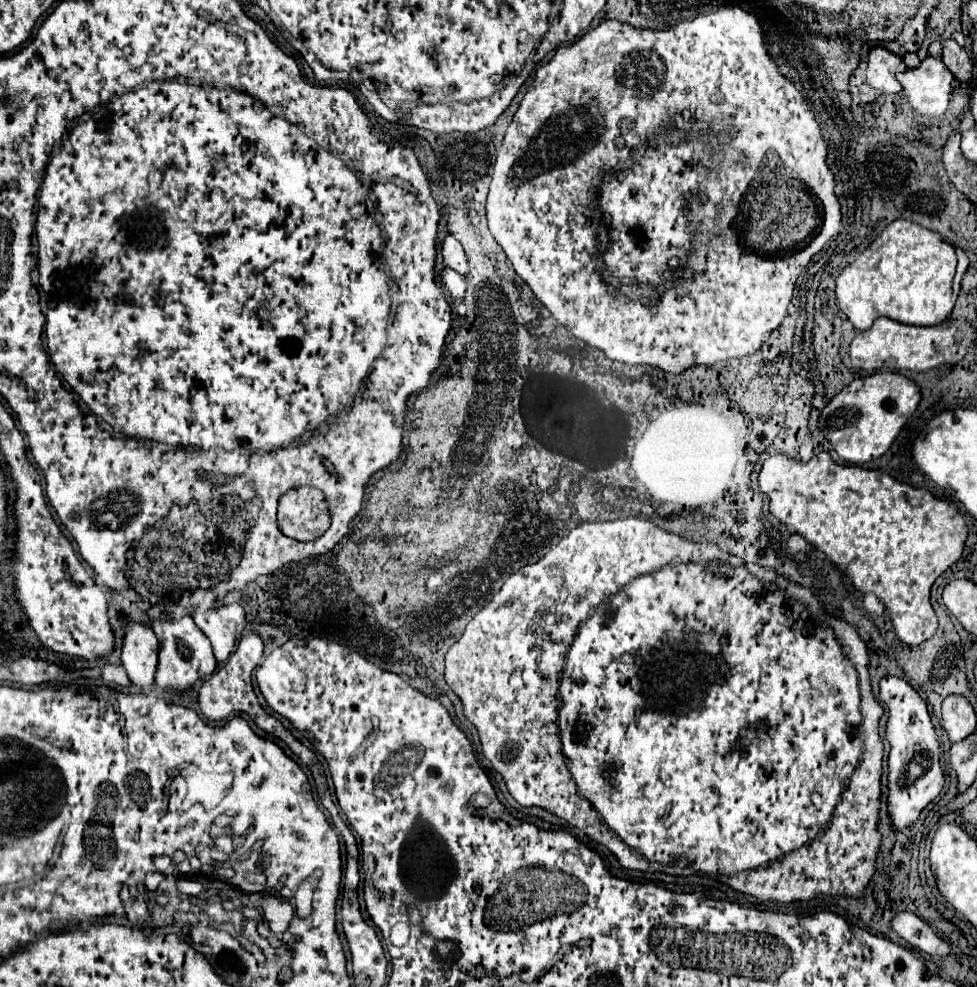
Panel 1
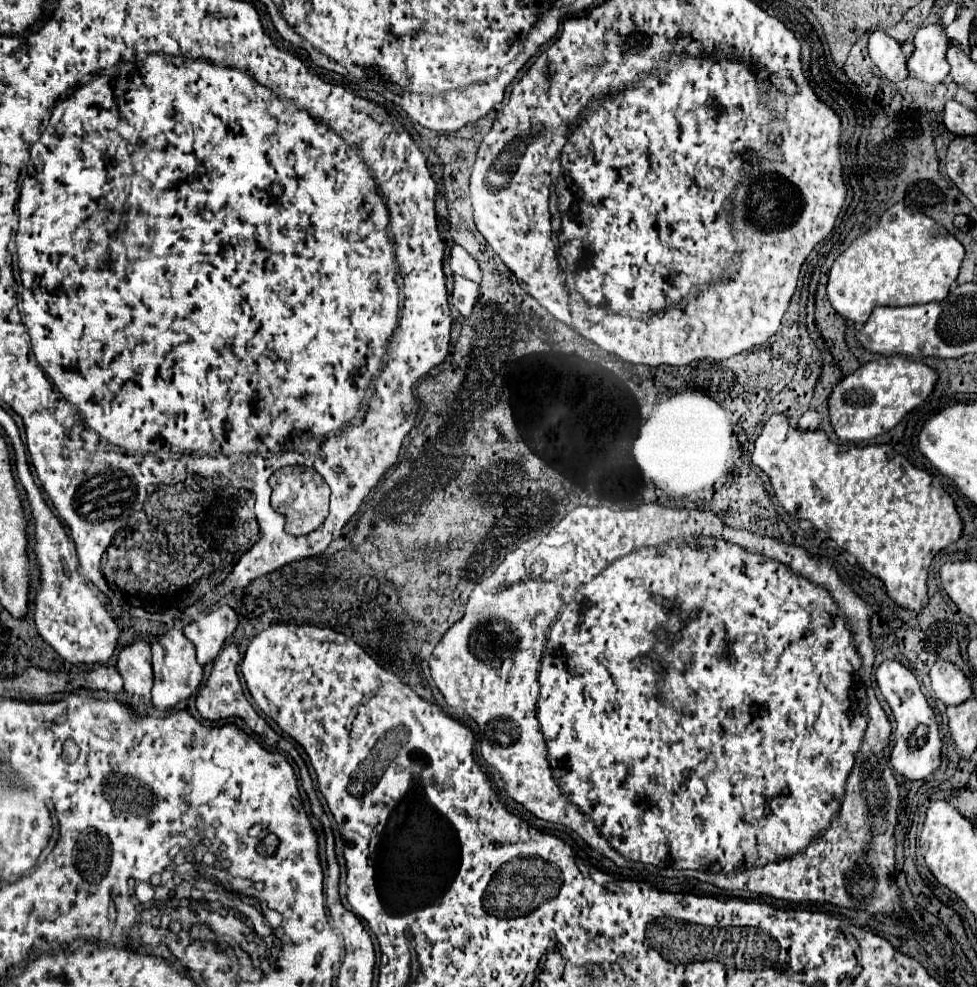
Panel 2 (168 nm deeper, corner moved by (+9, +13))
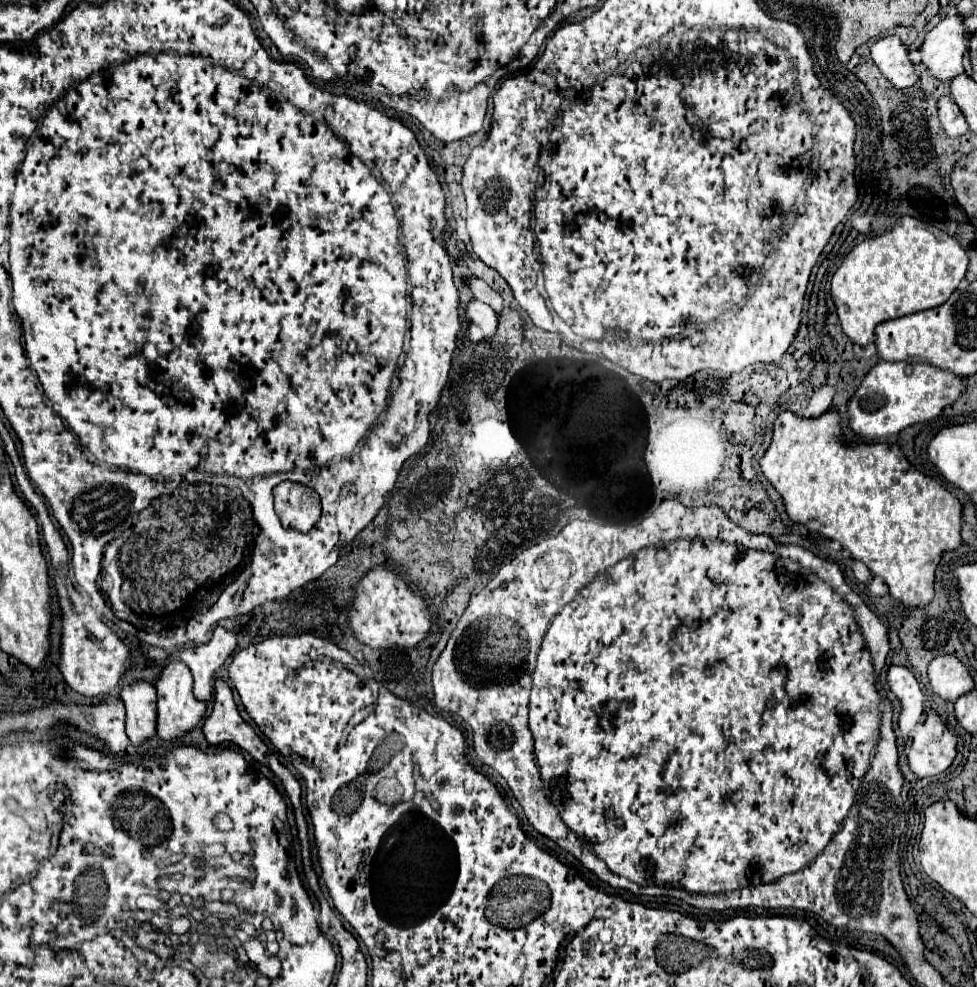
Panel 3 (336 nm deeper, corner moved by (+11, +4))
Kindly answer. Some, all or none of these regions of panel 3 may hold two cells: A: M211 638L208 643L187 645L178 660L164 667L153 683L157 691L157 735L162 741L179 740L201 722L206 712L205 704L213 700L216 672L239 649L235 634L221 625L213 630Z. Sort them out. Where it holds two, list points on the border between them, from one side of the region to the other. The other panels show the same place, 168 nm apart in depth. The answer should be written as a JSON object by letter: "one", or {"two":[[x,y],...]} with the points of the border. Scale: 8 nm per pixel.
{"A":{"two":[[178,660],[189,669],[192,677],[193,695],[199,701],[205,703]]}}

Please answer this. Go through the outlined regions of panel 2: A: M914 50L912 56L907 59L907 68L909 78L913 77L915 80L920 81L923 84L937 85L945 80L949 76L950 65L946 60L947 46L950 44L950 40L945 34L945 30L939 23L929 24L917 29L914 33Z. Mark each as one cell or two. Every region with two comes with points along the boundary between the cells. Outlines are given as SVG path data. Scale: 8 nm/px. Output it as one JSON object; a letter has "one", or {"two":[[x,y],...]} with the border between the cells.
{"A":"one"}

